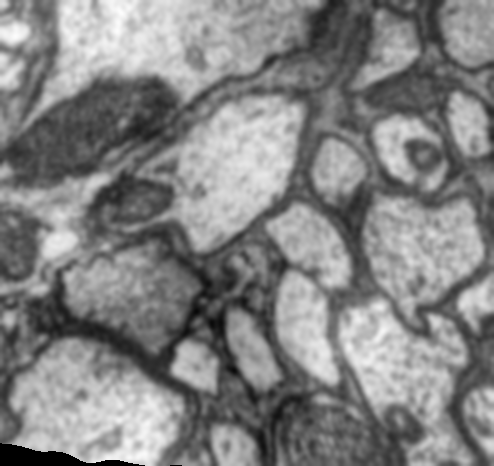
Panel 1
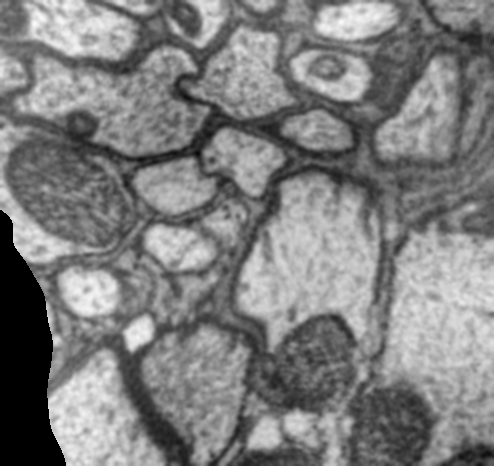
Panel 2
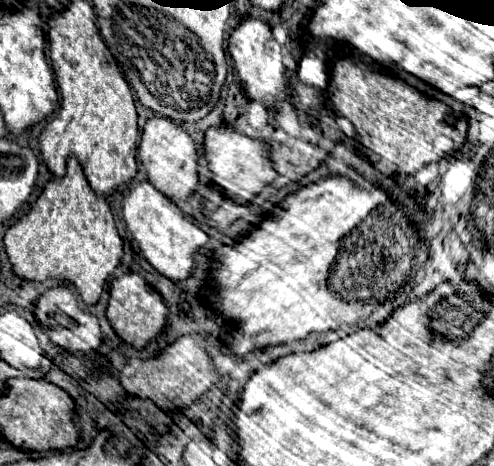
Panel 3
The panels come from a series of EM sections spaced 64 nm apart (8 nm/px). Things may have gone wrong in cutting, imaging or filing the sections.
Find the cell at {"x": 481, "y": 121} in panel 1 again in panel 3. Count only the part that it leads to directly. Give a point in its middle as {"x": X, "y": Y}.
{"x": 18, "y": 346}

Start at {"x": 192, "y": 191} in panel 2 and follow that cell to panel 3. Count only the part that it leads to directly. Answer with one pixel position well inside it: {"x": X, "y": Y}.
{"x": 166, "y": 152}

